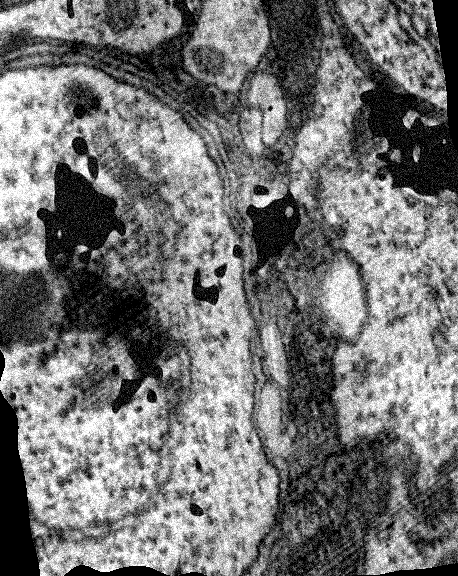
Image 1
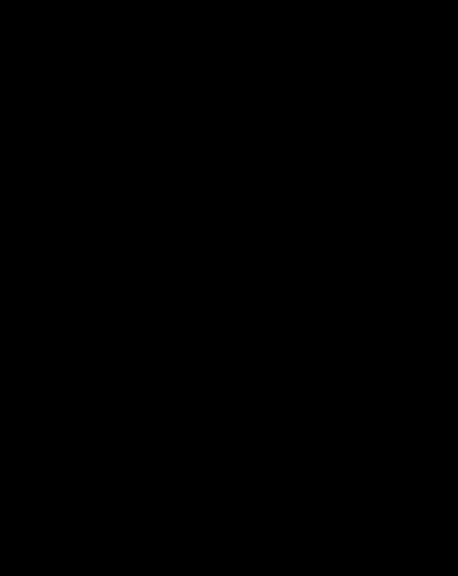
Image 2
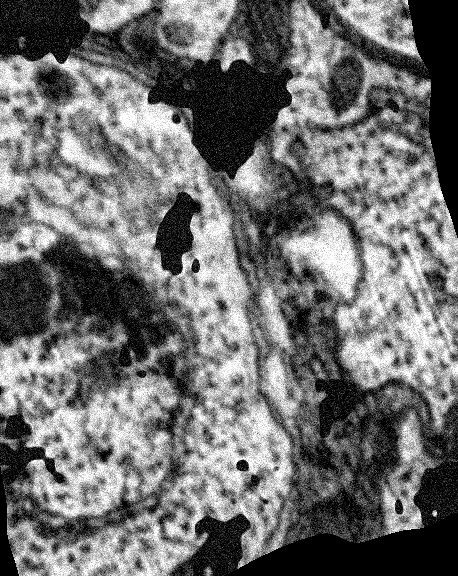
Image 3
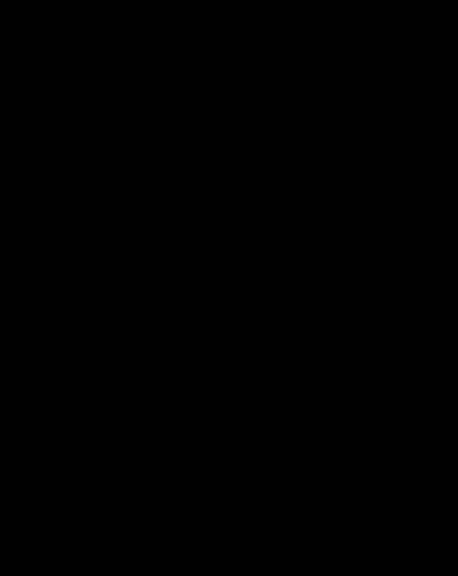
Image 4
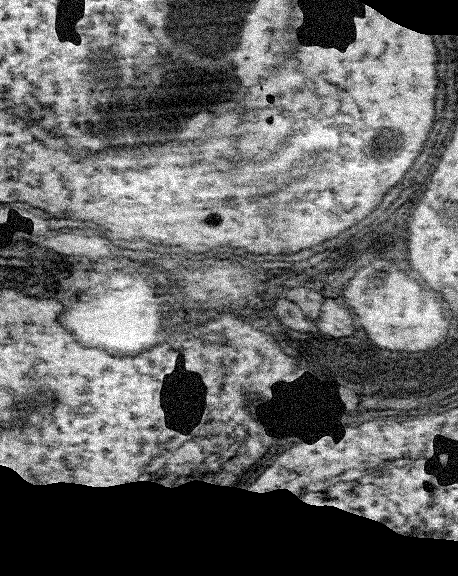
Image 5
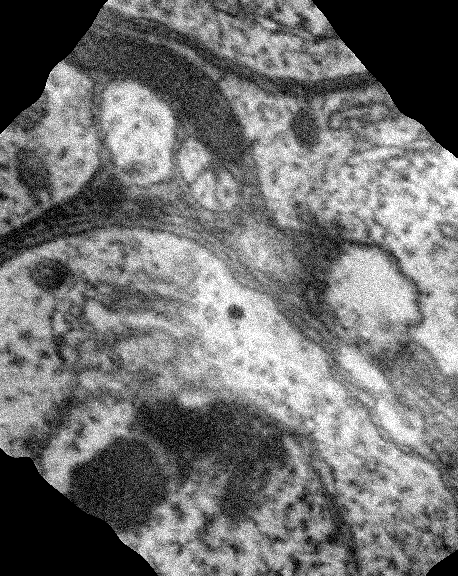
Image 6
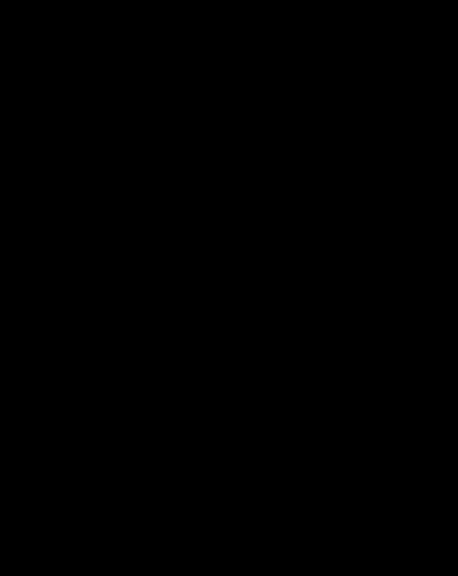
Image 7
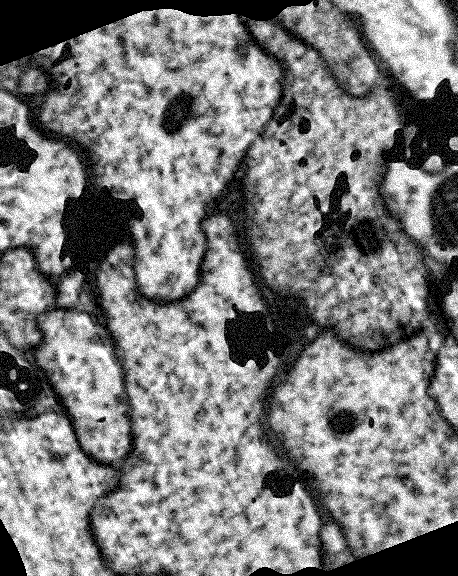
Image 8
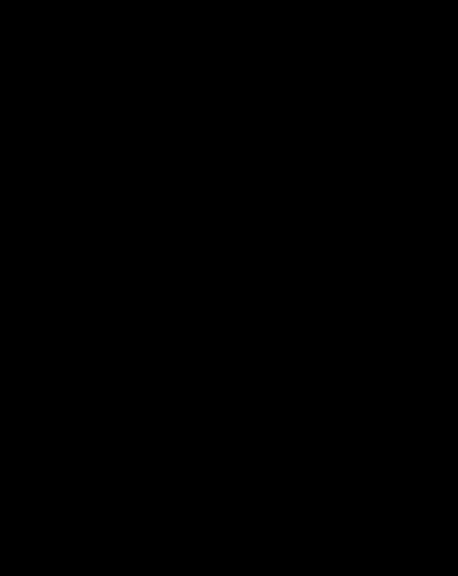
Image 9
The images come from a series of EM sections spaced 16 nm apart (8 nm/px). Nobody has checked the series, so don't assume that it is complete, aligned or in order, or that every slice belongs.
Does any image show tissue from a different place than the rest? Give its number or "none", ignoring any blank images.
8

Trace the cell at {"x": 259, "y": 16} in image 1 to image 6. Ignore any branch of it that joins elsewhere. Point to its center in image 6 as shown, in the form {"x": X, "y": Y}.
{"x": 138, "y": 124}

